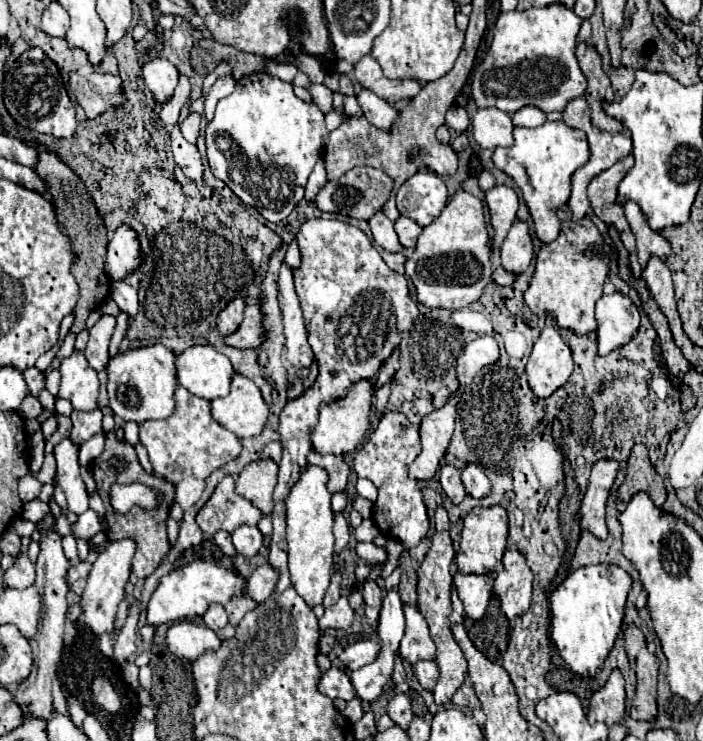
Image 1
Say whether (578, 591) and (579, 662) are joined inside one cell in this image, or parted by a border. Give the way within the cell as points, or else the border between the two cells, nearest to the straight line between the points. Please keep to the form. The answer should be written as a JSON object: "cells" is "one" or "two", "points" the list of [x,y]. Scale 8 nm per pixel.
{"cells":"one","points":[[575,627]]}

